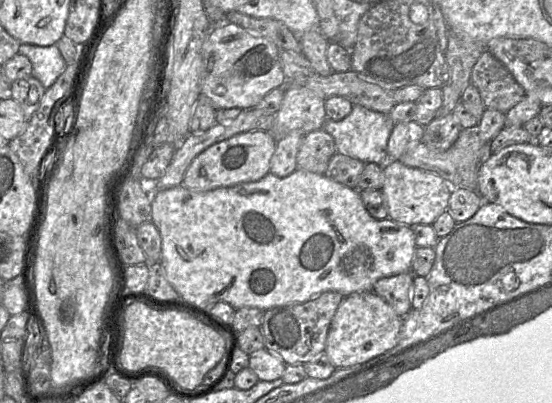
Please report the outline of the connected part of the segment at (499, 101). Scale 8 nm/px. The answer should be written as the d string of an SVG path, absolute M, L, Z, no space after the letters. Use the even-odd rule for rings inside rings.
M486 50L472 69L471 83L477 88L486 109L504 114L526 96L505 66Z

